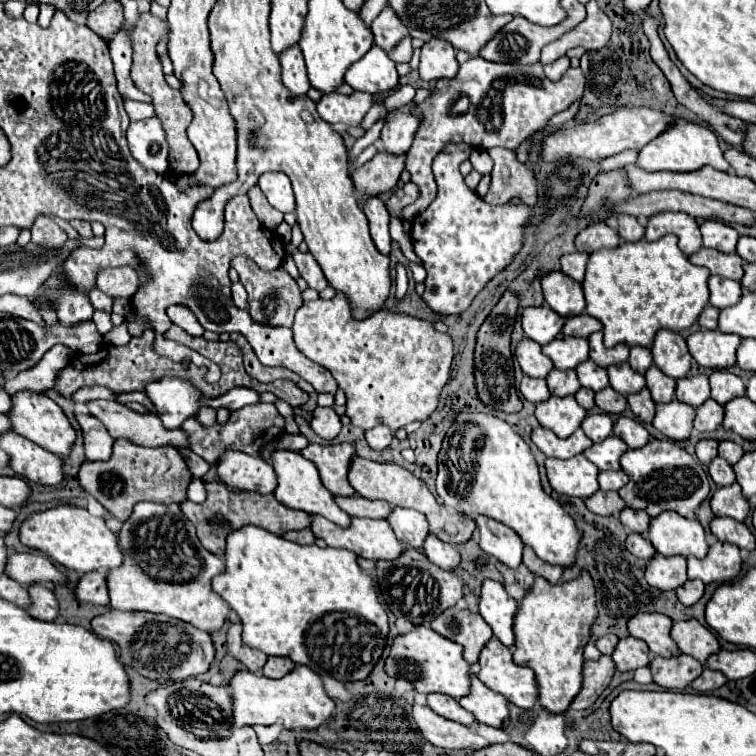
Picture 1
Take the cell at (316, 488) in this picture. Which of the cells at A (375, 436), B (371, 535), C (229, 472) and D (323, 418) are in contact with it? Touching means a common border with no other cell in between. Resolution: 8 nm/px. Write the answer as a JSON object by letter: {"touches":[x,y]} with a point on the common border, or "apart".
{"A":"apart","B":{"touches":[332,521]},"C":{"touches":[274,473]},"D":"apart"}

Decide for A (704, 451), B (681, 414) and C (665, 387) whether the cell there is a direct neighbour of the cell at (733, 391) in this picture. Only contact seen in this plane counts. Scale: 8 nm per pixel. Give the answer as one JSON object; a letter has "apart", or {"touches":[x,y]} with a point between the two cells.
{"A":"apart","B":"apart","C":"apart"}

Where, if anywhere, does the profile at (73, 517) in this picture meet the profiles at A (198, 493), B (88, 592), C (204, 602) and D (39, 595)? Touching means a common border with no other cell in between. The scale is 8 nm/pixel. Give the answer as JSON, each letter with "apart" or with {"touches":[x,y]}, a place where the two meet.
{"A":"apart","B":{"touches":[94,570]},"C":{"touches":[119,552]},"D":"apart"}

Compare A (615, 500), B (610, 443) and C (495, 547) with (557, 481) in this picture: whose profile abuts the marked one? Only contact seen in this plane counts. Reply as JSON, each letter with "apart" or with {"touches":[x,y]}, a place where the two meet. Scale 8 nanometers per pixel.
{"A":{"touches":[592,494]},"B":{"touches":[591,461]},"C":"apart"}

